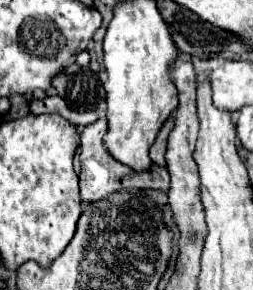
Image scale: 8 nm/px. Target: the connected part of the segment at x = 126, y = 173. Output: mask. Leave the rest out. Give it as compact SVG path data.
M101 118L89 126L83 128L83 138L81 138L81 176L79 176L79 186L81 186L81 198L83 202L95 202L101 200L113 192L121 192L121 190L169 190L169 170L161 168L161 166L153 166L147 172L135 172L129 166L117 162L115 158L109 156L109 152L103 146L103 136L107 132L107 120Z

